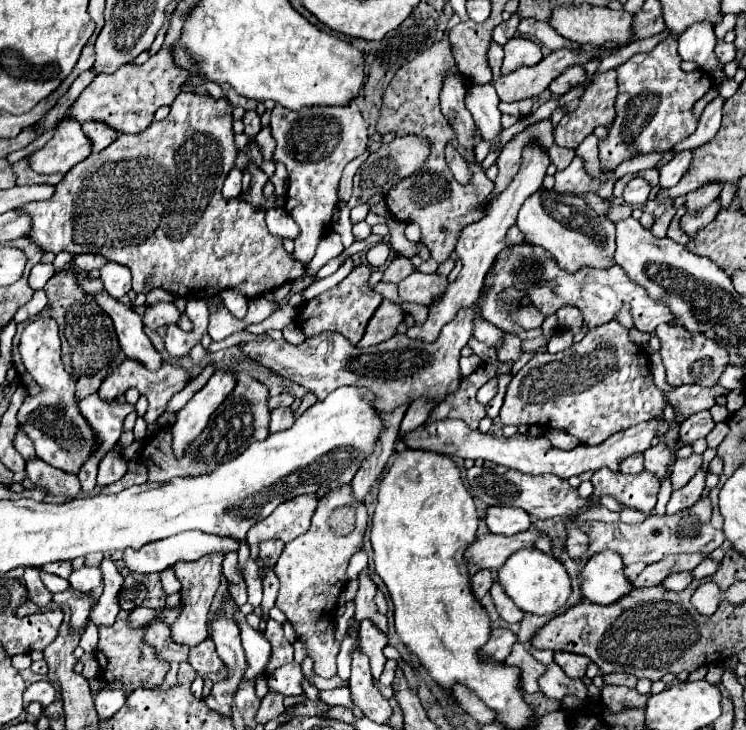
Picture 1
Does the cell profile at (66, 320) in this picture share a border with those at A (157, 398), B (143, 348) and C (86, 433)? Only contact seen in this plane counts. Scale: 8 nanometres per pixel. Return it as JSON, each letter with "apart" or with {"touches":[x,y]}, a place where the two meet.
{"A":{"touches":[102,381]},"B":{"touches":[108,315]},"C":{"touches":[60,353]}}

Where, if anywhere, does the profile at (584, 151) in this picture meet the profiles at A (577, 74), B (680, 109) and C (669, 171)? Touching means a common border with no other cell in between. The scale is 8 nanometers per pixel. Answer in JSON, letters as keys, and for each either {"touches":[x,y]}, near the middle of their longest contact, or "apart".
{"A":"apart","B":{"touches":[599,159]},"C":"apart"}

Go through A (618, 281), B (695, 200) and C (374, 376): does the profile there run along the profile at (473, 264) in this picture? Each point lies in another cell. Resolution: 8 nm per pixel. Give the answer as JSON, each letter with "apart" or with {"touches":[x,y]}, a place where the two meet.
{"A":{"touches":[494,260]},"B":"apart","C":{"touches":[447,323]}}

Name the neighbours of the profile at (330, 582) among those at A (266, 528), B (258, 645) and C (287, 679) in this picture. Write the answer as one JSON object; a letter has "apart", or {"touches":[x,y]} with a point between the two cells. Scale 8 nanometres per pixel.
{"A":{"touches":[309,524]},"B":"apart","C":{"touches":[304,645]}}

